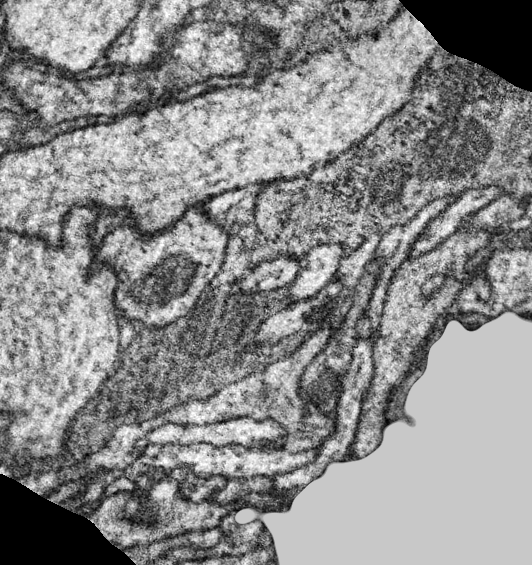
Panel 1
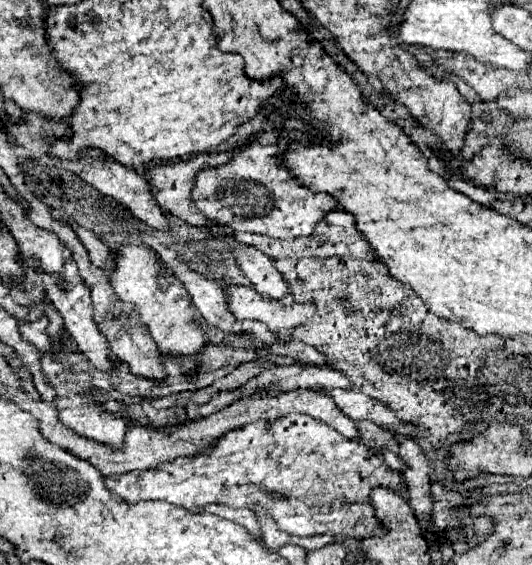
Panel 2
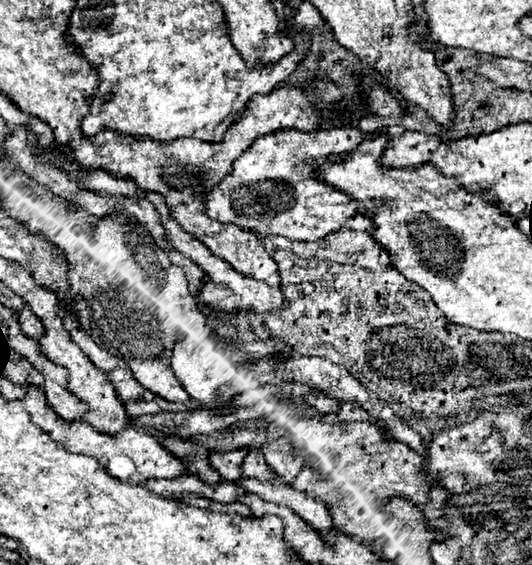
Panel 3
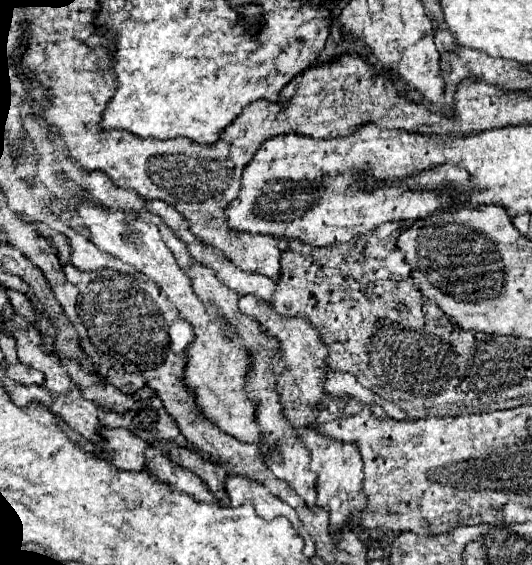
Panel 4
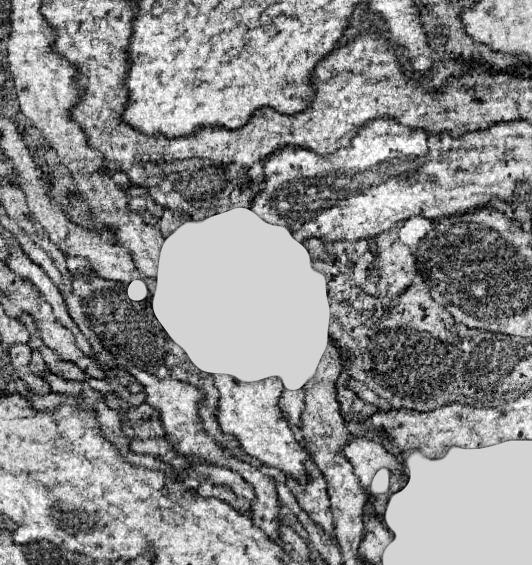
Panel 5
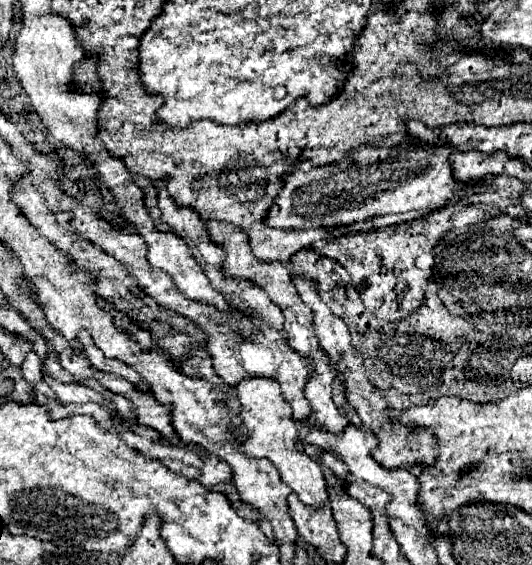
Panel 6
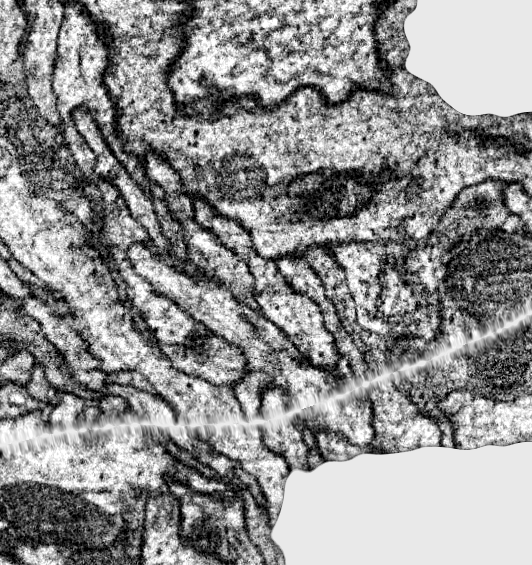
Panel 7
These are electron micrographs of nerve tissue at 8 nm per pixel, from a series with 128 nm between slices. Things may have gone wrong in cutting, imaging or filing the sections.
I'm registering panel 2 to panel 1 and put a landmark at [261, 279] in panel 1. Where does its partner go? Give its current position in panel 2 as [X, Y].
[267, 277]

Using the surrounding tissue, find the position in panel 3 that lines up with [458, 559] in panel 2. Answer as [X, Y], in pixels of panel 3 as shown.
[454, 556]

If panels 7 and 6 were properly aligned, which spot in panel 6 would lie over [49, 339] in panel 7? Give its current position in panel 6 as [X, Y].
[53, 338]

